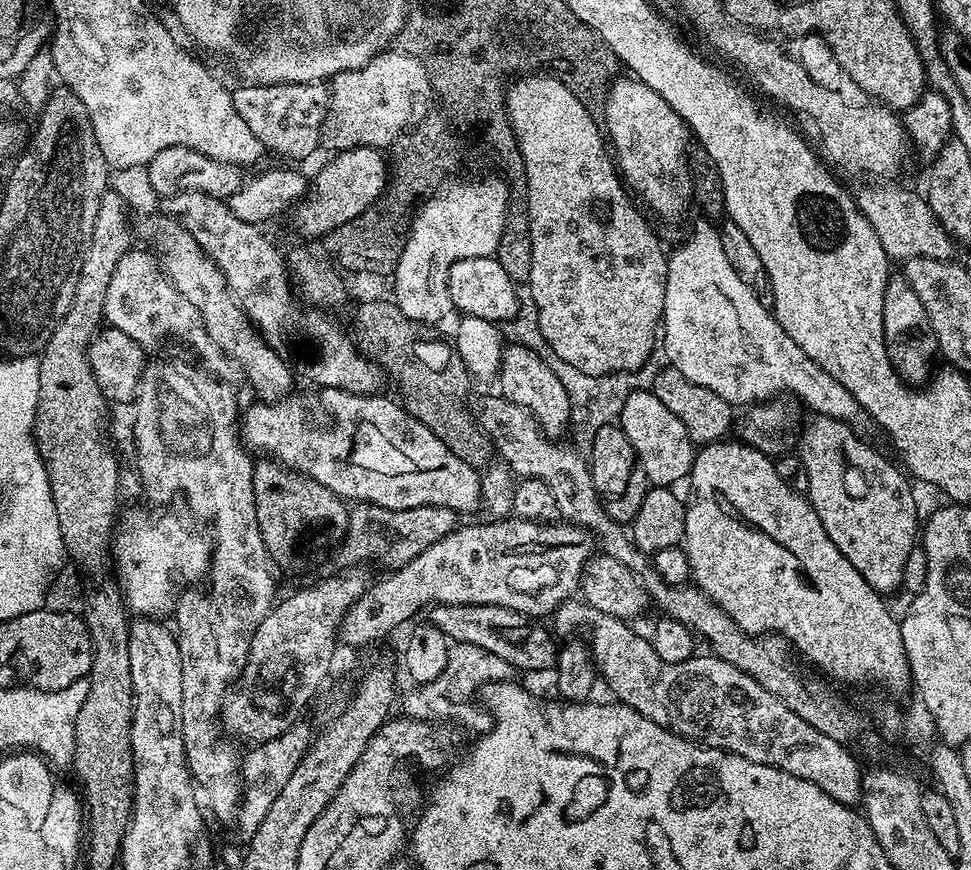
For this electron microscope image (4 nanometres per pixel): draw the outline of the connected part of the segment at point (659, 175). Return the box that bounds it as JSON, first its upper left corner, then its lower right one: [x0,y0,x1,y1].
[602,79,694,220]

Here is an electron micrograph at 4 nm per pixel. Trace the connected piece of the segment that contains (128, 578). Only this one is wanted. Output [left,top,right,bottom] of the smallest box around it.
[110,508,212,618]

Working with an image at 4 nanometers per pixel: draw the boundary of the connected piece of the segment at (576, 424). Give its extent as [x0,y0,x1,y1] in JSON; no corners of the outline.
[529,342,652,460]

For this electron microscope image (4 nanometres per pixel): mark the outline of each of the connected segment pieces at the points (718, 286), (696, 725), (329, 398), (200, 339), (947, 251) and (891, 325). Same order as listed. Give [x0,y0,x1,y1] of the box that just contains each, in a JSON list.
[[662,218,870,430],[554,598,864,806],[238,388,481,514],[104,250,226,369],[855,182,954,262],[882,274,938,386]]

